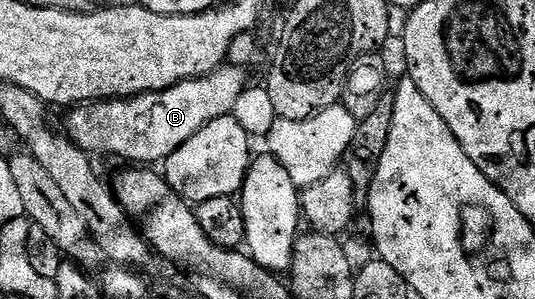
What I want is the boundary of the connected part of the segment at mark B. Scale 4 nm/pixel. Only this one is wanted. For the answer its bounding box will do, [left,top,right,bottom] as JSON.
[66,65,249,165]

